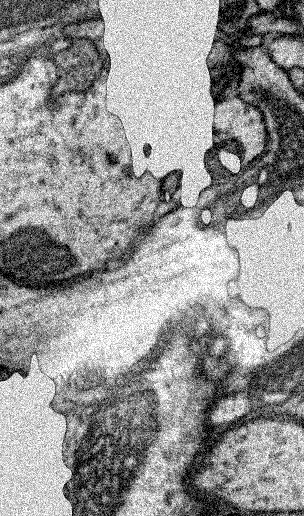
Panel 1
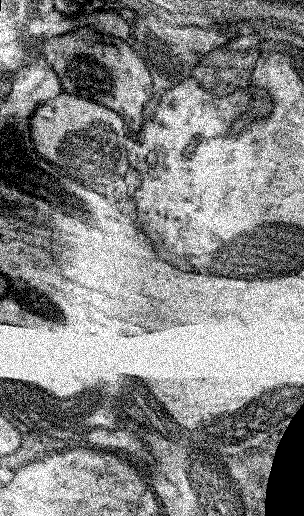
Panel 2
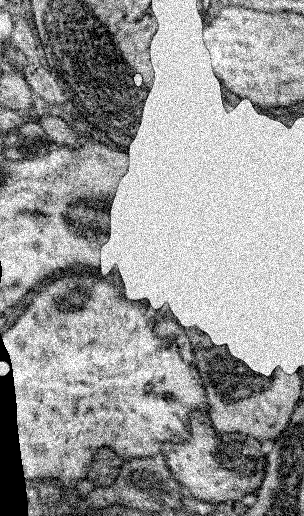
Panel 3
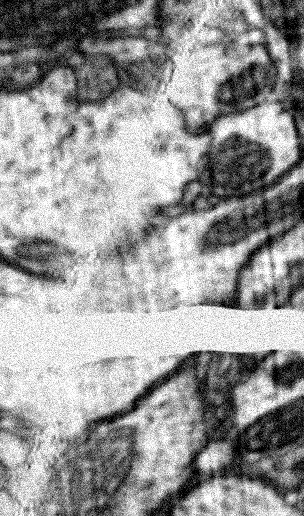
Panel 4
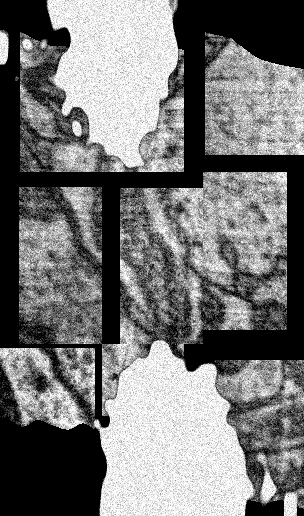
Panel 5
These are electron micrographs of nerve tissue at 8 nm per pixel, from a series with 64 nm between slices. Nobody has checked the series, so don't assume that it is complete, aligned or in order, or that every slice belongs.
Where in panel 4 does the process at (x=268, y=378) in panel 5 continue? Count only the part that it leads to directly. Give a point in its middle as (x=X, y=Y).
(x=232, y=174)

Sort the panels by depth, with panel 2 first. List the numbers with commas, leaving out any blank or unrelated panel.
2, 1, 4, 3, 5

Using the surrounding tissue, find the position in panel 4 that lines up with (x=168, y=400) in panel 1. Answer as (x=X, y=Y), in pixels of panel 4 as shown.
(x=137, y=450)

